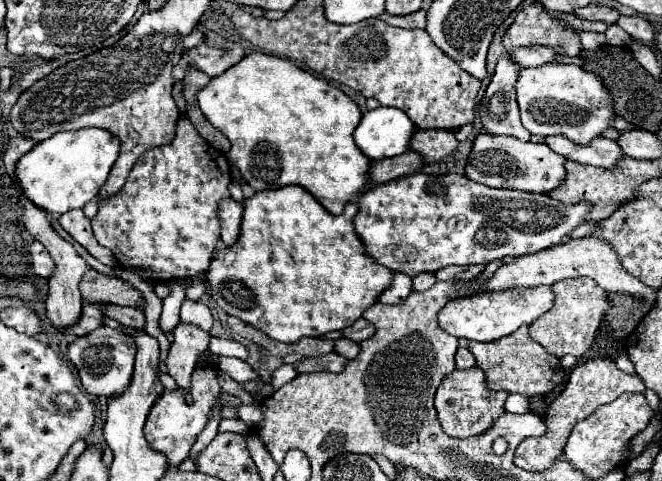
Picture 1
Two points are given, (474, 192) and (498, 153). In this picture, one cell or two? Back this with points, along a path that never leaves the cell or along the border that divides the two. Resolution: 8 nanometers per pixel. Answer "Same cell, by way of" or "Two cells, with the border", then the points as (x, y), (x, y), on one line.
Two cells, with the border (465, 174), (469, 179), (492, 188), (549, 194)

